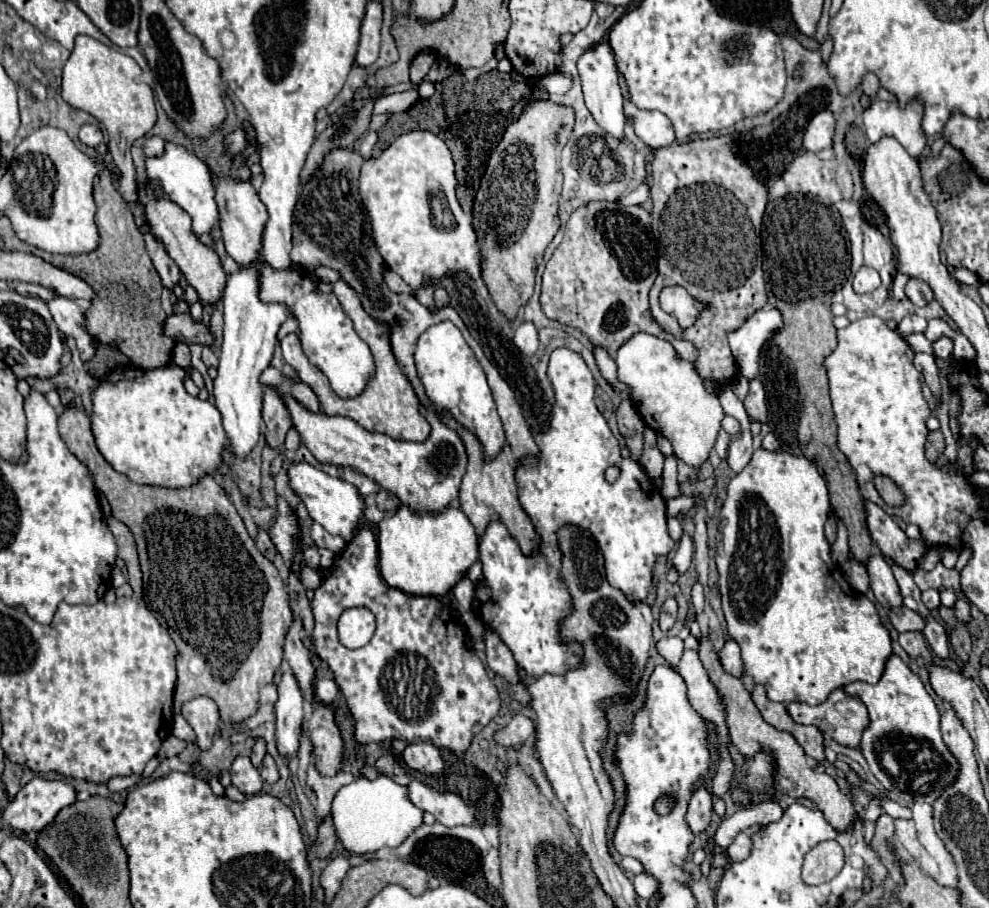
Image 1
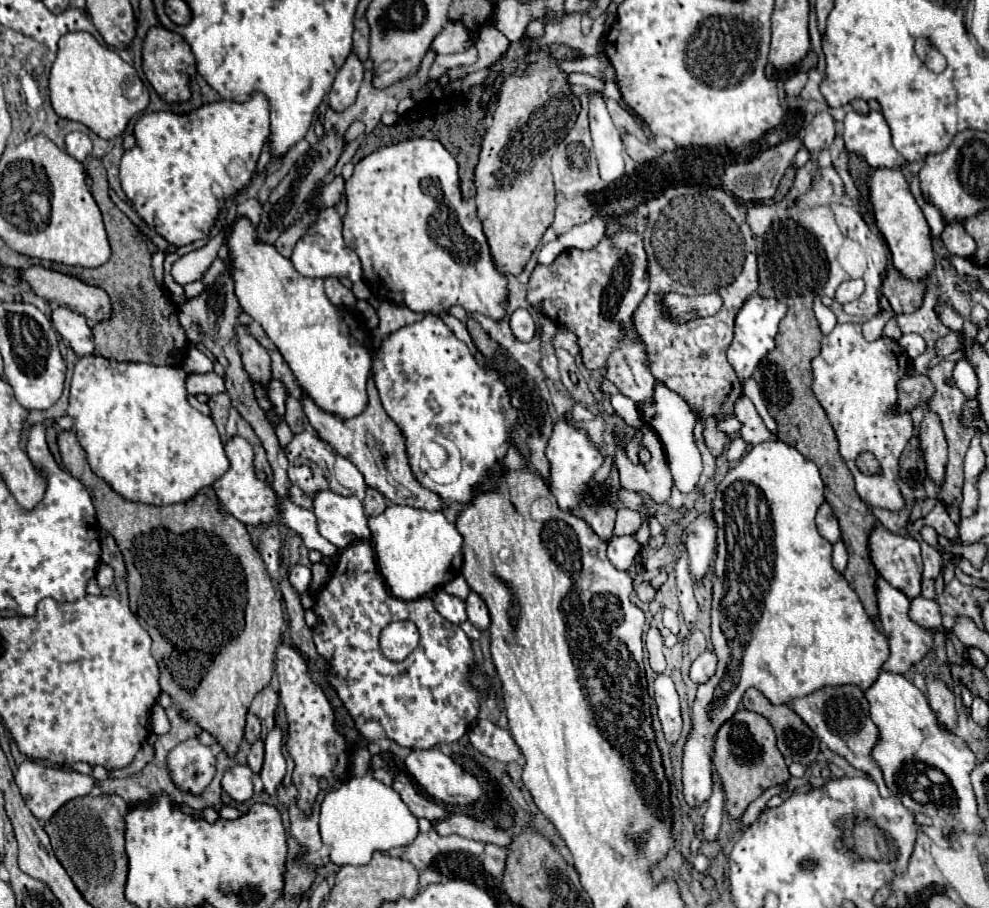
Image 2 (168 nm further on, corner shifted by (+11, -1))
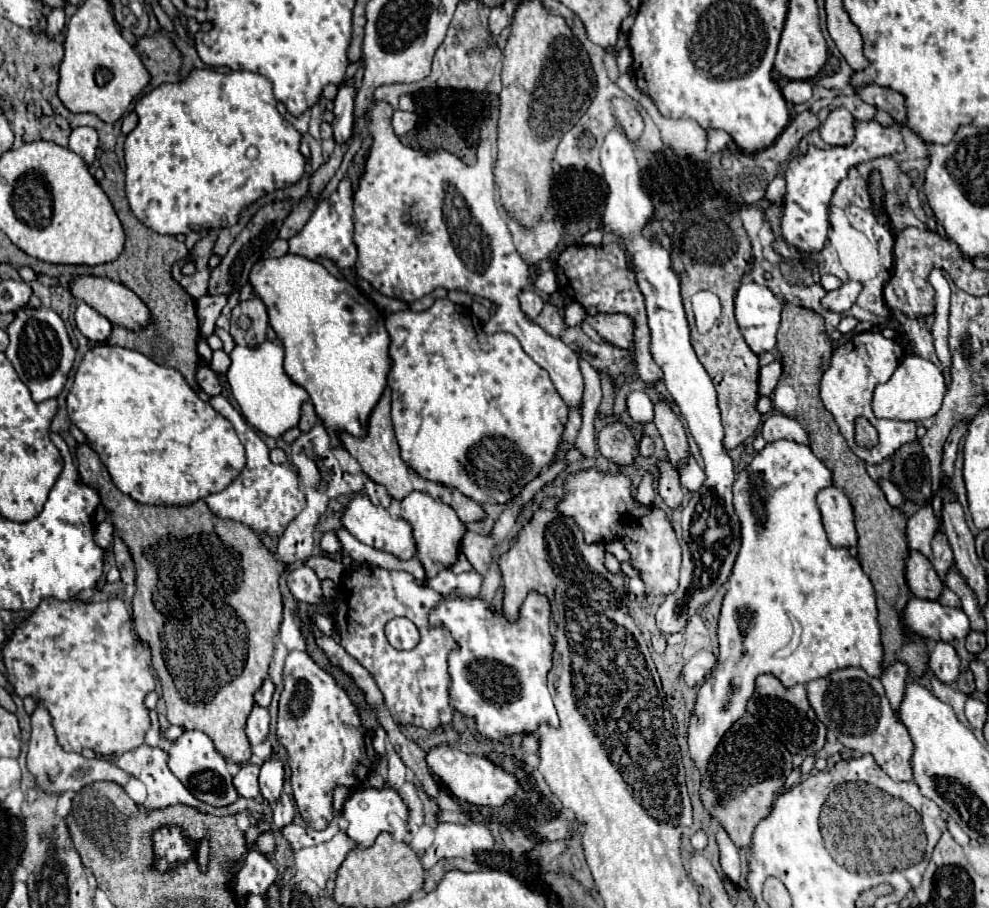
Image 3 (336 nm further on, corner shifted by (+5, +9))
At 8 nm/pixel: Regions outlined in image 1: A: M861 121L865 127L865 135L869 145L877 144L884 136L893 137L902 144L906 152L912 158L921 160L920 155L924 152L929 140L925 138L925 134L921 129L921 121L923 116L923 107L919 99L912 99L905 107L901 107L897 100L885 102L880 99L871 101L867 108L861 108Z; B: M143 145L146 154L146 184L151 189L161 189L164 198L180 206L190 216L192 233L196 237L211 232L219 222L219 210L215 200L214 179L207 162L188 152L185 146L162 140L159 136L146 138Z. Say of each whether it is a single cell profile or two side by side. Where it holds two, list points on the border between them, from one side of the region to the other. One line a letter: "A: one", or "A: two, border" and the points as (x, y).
A: one
B: two, border (165, 141), (163, 151), (159, 155), (146, 157)

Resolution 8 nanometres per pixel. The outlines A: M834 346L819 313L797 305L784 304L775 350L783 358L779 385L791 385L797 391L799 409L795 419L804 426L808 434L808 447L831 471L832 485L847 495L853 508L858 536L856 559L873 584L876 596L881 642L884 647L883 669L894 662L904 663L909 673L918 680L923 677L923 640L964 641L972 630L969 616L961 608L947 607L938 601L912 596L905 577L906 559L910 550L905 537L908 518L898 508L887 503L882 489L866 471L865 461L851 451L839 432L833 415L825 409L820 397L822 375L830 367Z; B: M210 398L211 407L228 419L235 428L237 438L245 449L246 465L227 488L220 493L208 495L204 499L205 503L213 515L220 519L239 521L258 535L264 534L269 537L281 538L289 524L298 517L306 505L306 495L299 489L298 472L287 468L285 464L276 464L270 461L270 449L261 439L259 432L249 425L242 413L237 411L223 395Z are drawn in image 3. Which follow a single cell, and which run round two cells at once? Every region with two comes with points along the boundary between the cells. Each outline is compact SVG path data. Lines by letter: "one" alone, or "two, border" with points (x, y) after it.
A: two, border (912, 596), (902, 608), (901, 623), (909, 633), (924, 639)
B: one

